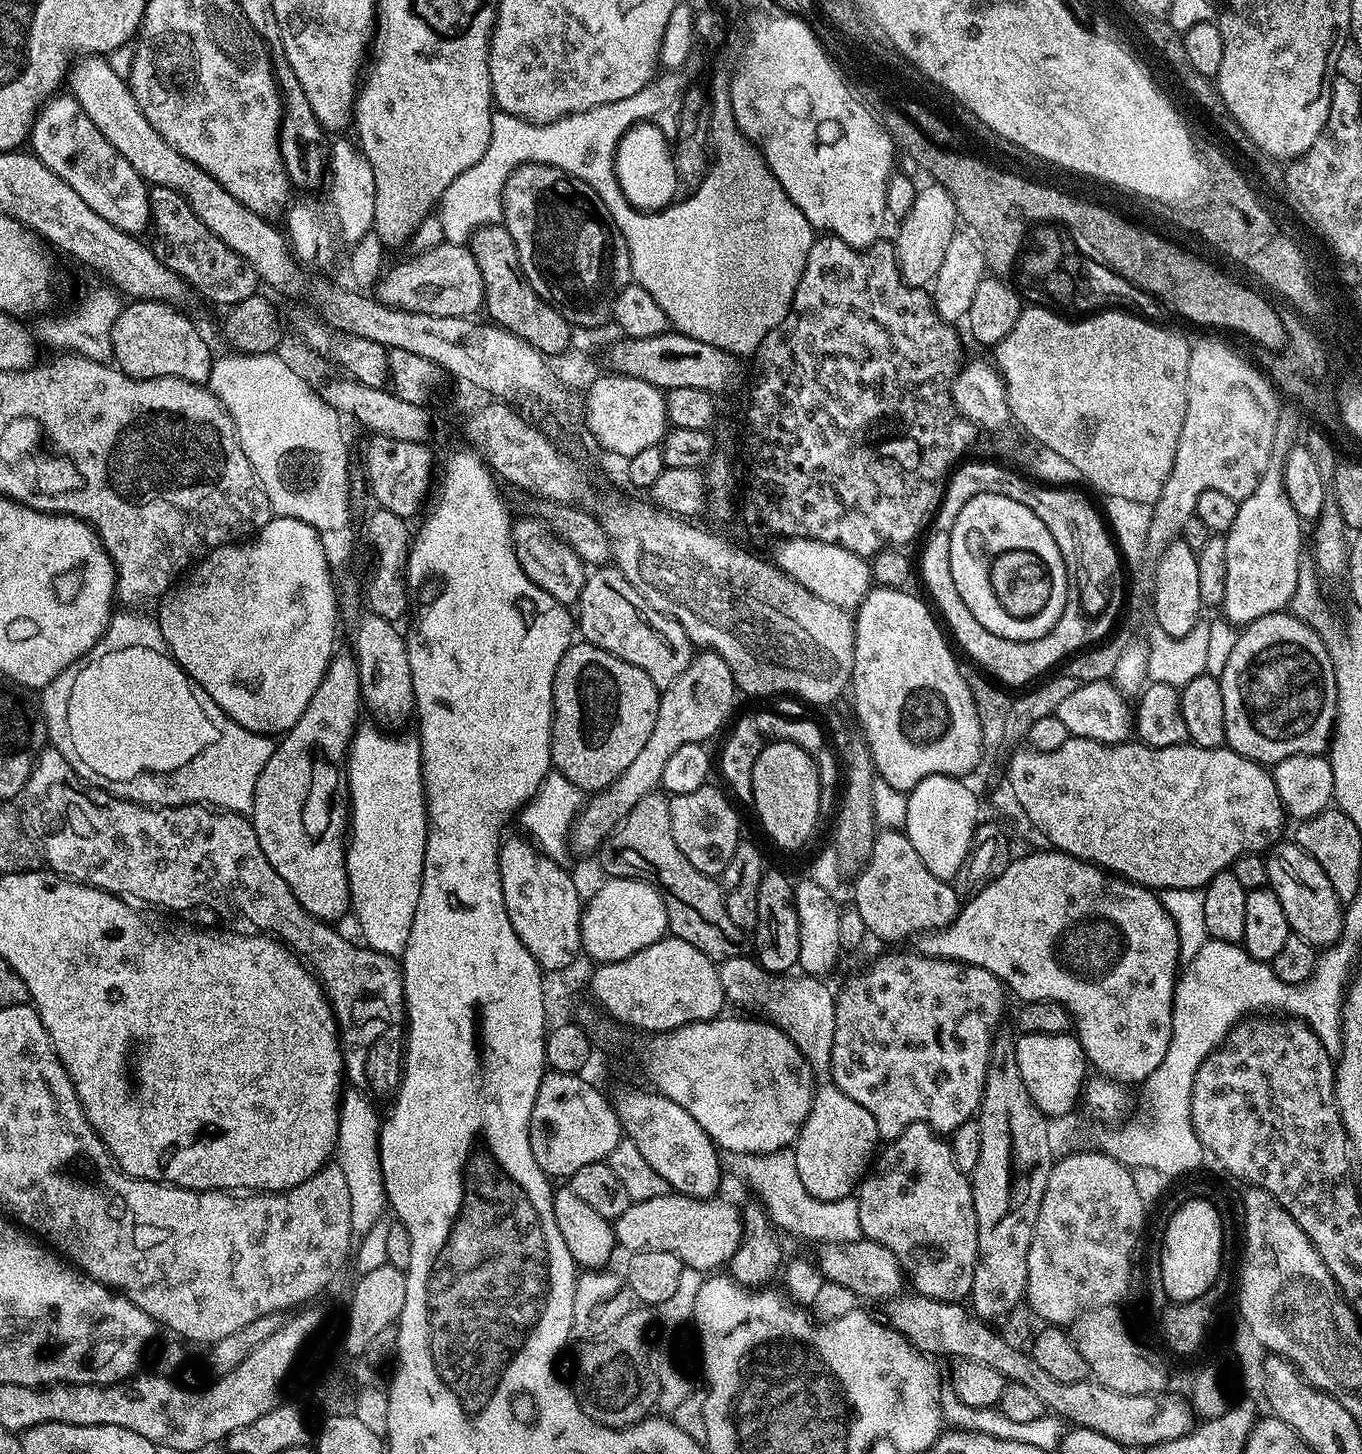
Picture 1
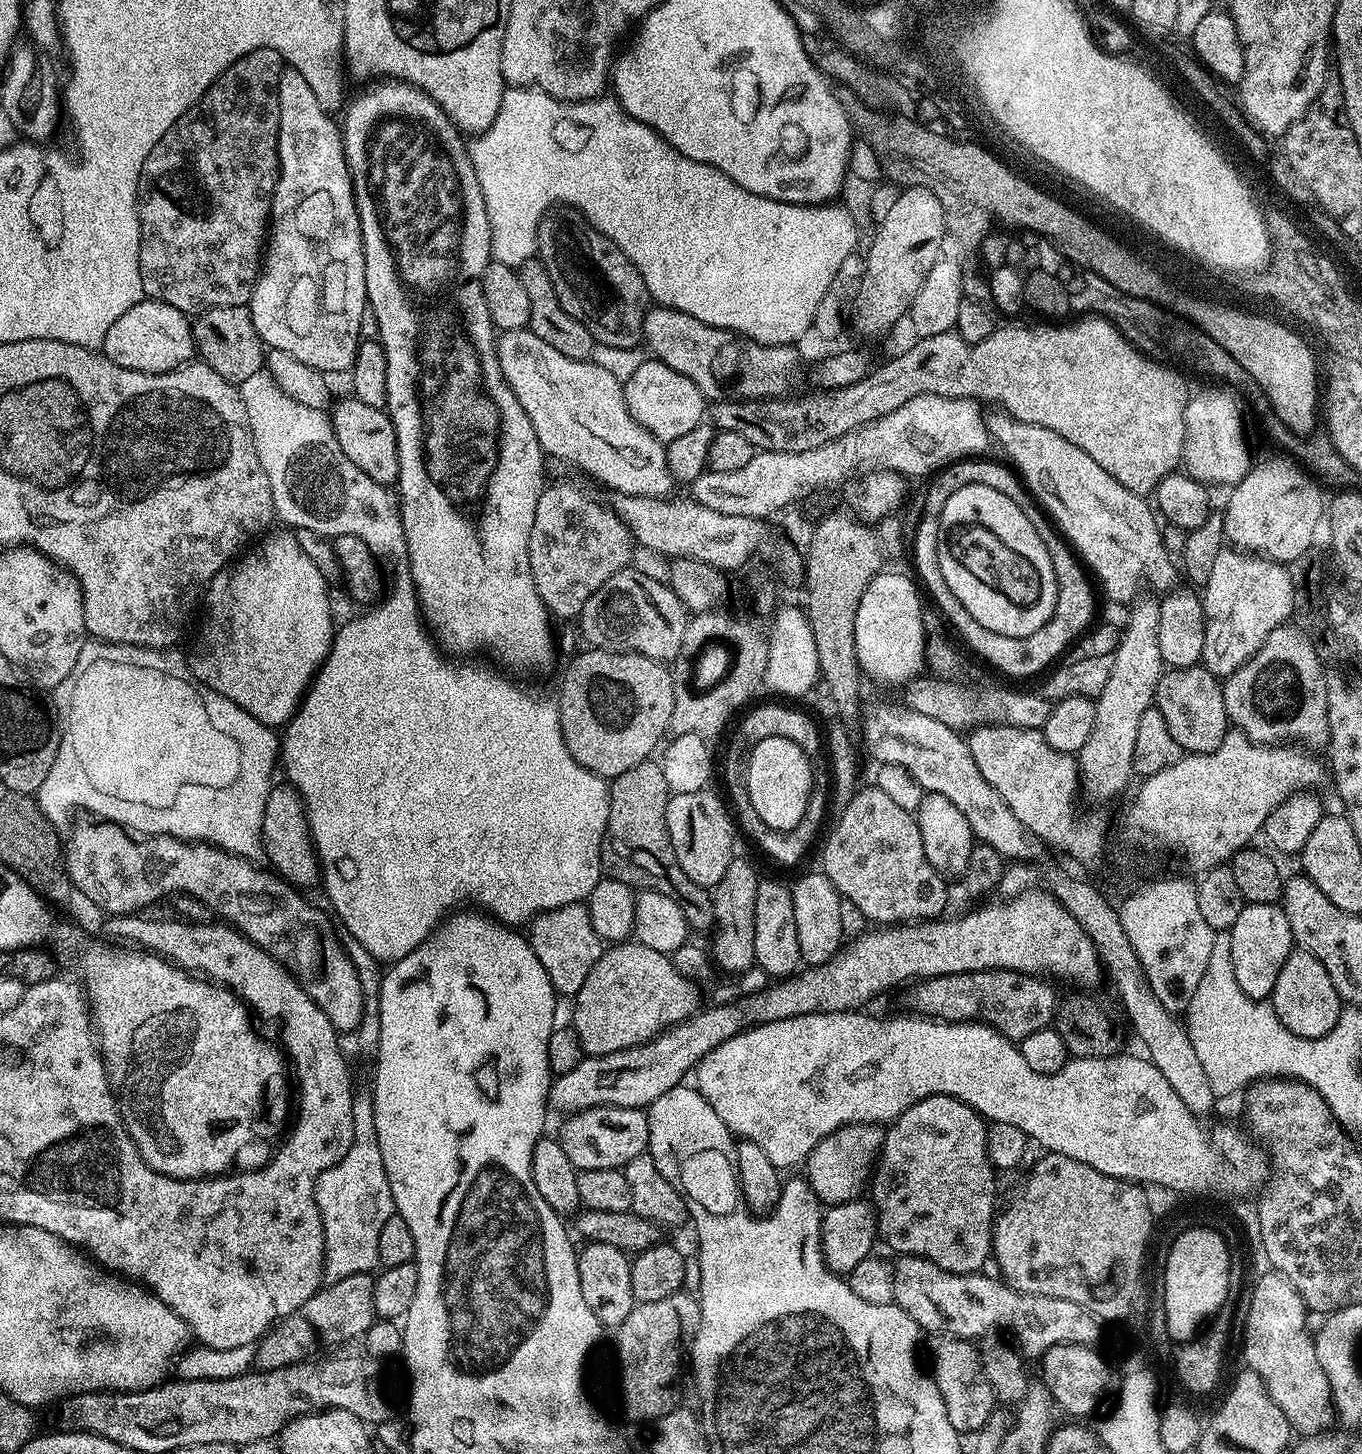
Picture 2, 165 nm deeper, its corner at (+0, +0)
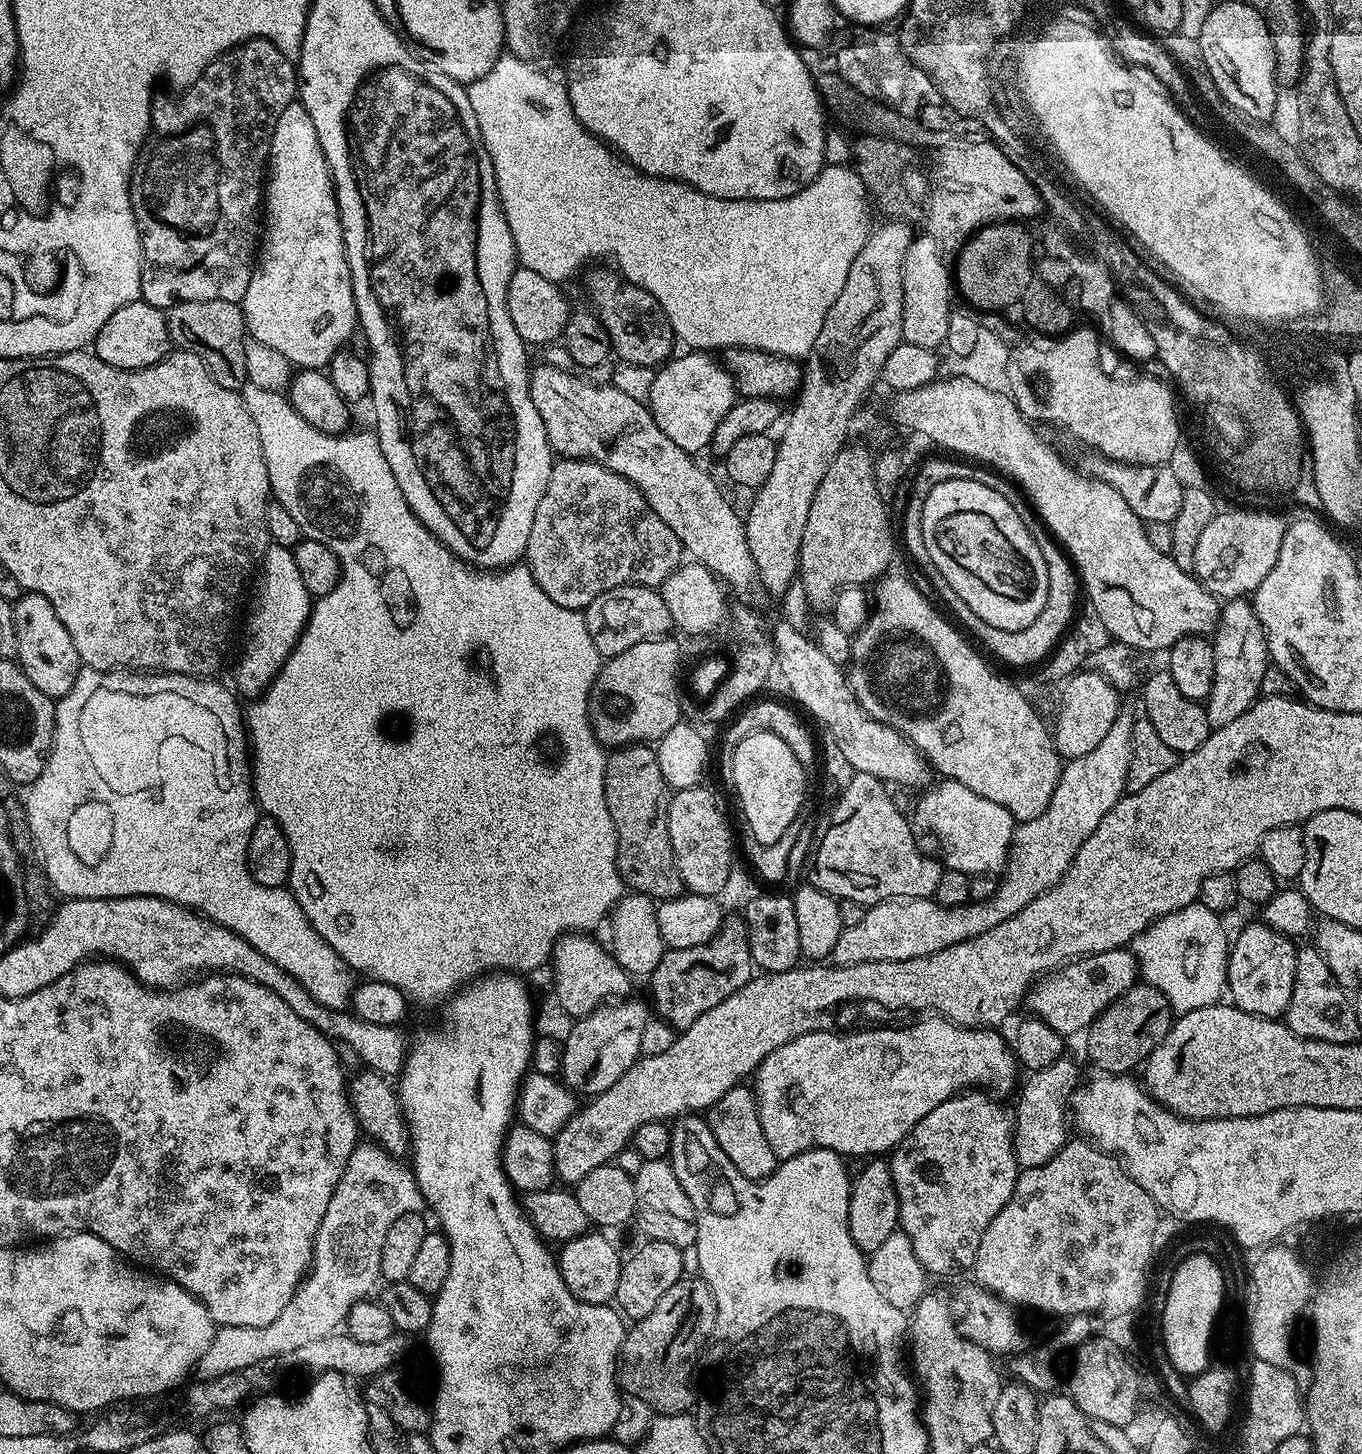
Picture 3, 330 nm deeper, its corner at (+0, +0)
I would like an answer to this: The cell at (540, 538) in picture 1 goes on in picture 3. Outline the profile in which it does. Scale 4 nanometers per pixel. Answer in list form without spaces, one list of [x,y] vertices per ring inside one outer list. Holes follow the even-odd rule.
[[[560,458],[553,463],[546,494],[542,494],[538,510],[534,510],[534,526],[530,526],[526,553],[526,567],[534,574],[538,586],[546,590],[550,602],[583,610],[598,598],[598,594],[606,594],[606,590],[614,590],[614,586],[641,584],[659,589],[681,563],[682,549],[674,530],[654,514],[640,489],[622,478],[622,474],[593,460]]]

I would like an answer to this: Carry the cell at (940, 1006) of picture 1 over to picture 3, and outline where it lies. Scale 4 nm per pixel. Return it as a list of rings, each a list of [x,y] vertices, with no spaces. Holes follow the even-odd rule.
[[[1127,947],[1096,952],[1092,956],[1065,963],[1055,972],[1041,976],[1028,990],[1026,1008],[1033,1017],[1049,1024],[1058,1034],[1071,1038],[1075,1032],[1083,1033],[1099,1016],[1138,980],[1135,956]]]

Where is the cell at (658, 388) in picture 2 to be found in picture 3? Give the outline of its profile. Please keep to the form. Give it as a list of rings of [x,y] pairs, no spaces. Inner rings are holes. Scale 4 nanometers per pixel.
[[[688,350],[683,354],[685,356],[669,359],[657,371],[646,403],[654,422],[658,422],[658,430],[662,430],[674,446],[699,454],[711,445],[718,422],[722,422],[722,418],[726,418],[728,411],[736,405],[738,393],[731,372],[717,357],[716,360],[712,357],[715,355],[704,350]]]

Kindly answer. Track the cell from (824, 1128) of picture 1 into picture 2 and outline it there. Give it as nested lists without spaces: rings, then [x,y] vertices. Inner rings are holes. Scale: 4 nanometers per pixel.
[[[879,1125],[840,1128],[838,1132],[820,1140],[806,1161],[806,1179],[821,1203],[831,1206],[857,1199],[871,1177],[883,1143],[884,1132]]]

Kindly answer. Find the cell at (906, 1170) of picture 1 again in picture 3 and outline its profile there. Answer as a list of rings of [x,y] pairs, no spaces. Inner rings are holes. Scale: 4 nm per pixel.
[[[965,1090],[952,1096],[946,1102],[942,1102],[942,1106],[934,1106],[934,1110],[930,1110],[930,1114],[926,1114],[926,1118],[919,1120],[914,1126],[914,1130],[910,1130],[910,1134],[906,1134],[906,1138],[902,1138],[902,1142],[896,1145],[890,1153],[894,1190],[898,1194],[898,1210],[900,1211],[899,1231],[909,1236],[921,1266],[924,1267],[926,1273],[932,1276],[933,1274],[936,1276],[956,1276],[959,1272],[966,1271],[967,1268],[968,1271],[975,1269],[978,1246],[982,1243],[982,1234],[986,1234],[986,1226],[990,1226],[990,1222],[994,1222],[994,1214],[998,1214],[998,1210],[1002,1210],[1002,1206],[1006,1206],[1006,1202],[1010,1202],[1010,1198],[1014,1194],[1016,1179],[1020,1177],[1022,1171],[1012,1145],[1014,1116],[1009,1109],[1007,1112],[996,1100],[999,1099],[993,1098],[984,1090]]]

